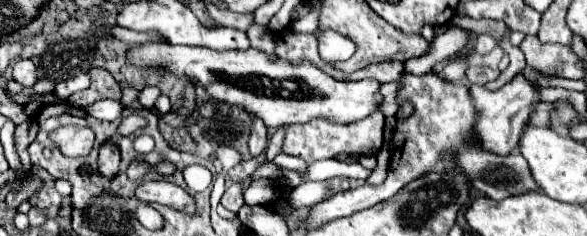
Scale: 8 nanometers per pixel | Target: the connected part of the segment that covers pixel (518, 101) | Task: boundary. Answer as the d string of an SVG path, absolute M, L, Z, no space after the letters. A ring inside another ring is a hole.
M515 75L507 85L503 85L497 91L487 91L481 85L471 85L471 97L479 109L477 137L481 139L481 145L485 145L485 149L493 153L501 153L501 155L511 153L511 149L515 149L519 143L523 125L531 115L533 103L539 101L533 85L523 75Z

